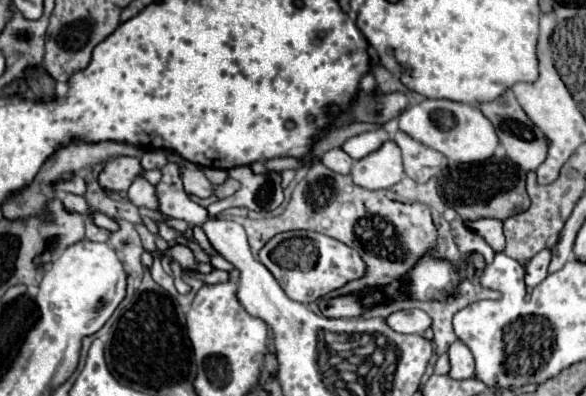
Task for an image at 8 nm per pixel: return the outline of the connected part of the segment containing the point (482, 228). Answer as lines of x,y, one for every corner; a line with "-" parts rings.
475,219
475,221
465,221
469,229
473,229
477,235
481,235
495,253
505,249
505,237
503,237
503,223
499,219

